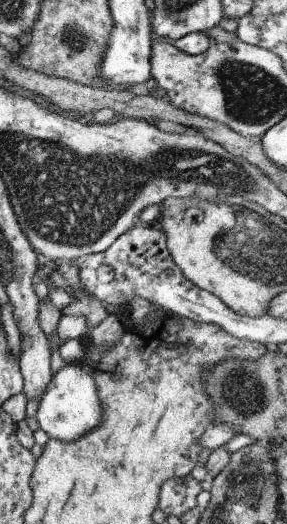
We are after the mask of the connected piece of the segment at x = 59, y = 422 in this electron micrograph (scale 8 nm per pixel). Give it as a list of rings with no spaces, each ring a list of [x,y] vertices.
[[[66,364],[52,375],[40,400],[34,417],[39,428],[48,438],[60,441],[76,441],[76,438],[98,425],[100,419],[100,399],[96,395],[96,385],[88,369],[80,369],[78,364]]]

